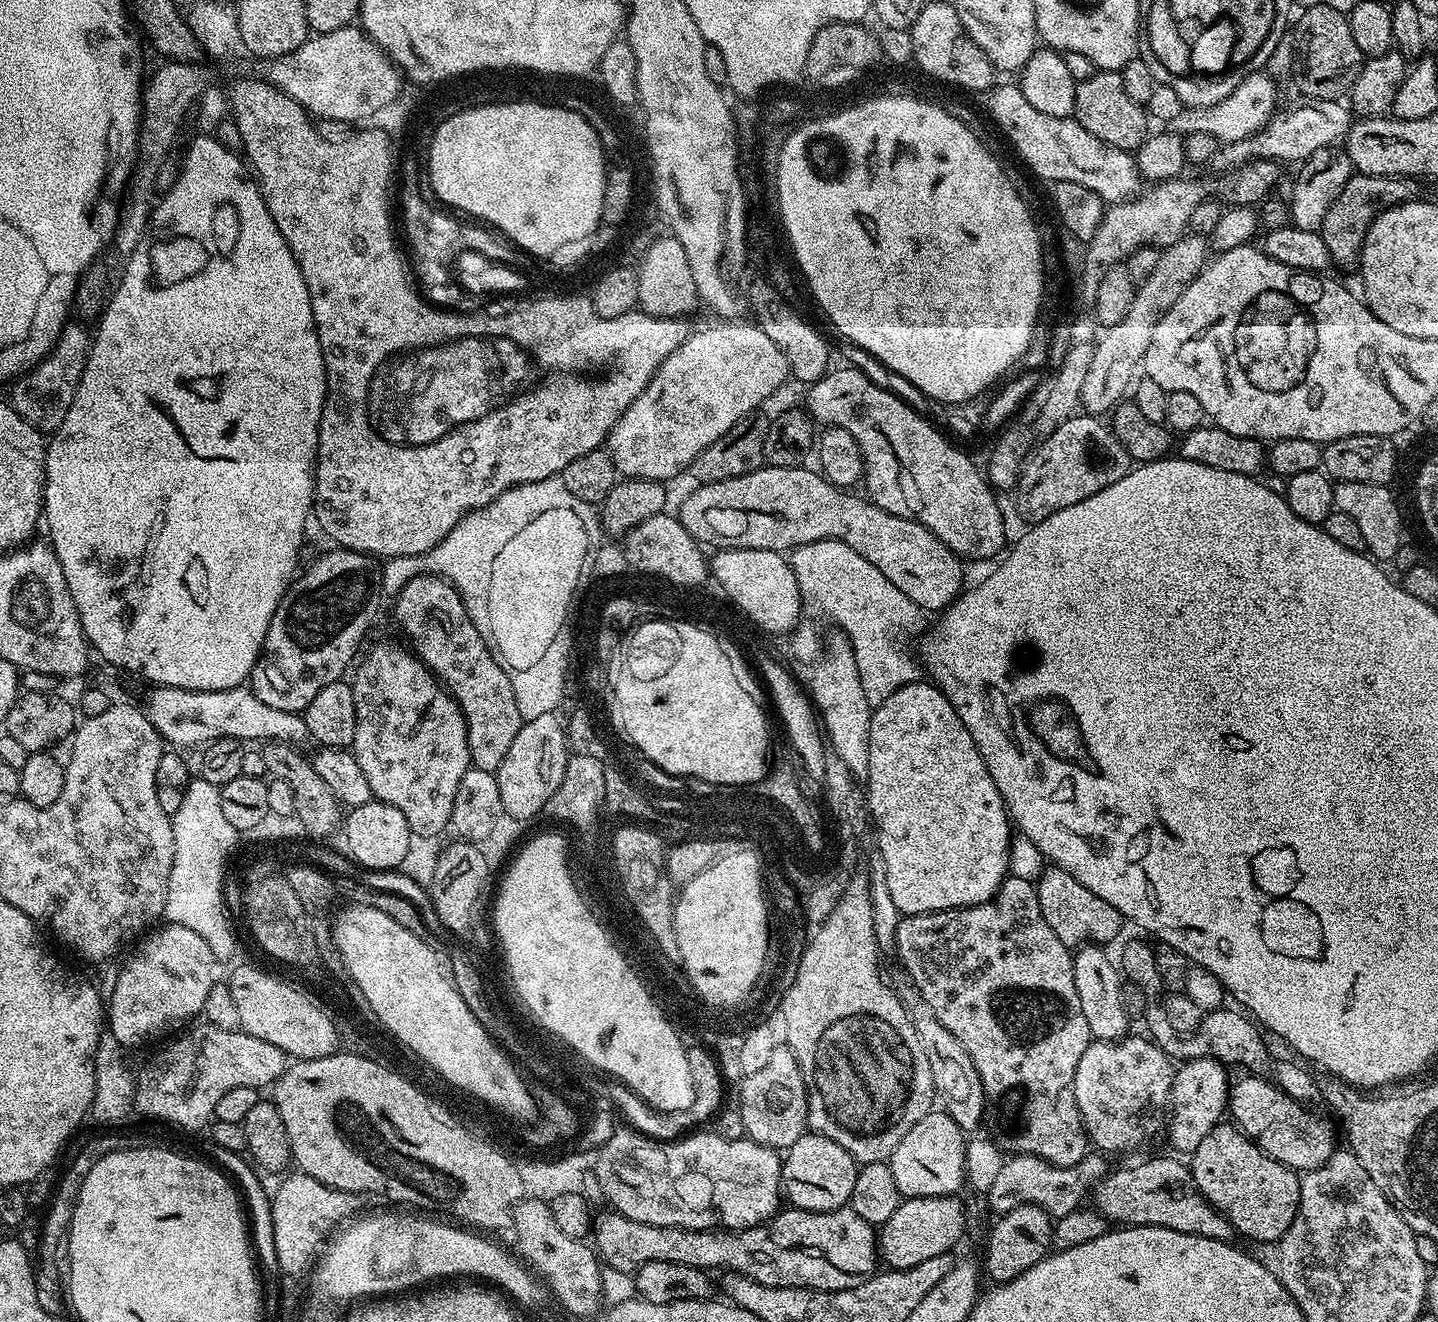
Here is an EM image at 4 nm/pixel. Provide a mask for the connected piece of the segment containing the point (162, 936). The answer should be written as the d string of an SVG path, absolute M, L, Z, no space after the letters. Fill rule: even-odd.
M165 923L163 927L149 931L135 945L137 948L129 954L128 961L124 960L120 964L114 996L106 1004L107 1027L112 1030L118 1042L128 1050L138 1047L139 1044L148 1044L151 1040L158 1039L159 1036L167 1037L169 1034L175 1033L181 1026L195 1021L204 1011L210 990L221 979L222 961L216 957L214 950L210 950L210 946L206 946L206 942L201 936L194 934L194 930L186 930L186 926Z

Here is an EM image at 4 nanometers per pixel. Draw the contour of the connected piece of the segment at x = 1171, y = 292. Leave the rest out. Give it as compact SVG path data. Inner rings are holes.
M1185 234L1178 242L1161 251L1158 267L1150 273L1150 278L1146 278L1146 282L1137 287L1130 302L1130 310L1126 310L1126 318L1122 318L1122 322L1114 326L1103 329L1099 333L1100 341L1095 341L1090 370L1086 373L1086 382L1080 395L1085 413L1097 418L1103 417L1111 413L1112 409L1129 395L1141 371L1154 329L1158 327L1160 319L1172 309L1174 302L1182 298L1185 288L1195 282L1204 265L1209 263L1208 252L1210 253L1209 241L1200 234Z

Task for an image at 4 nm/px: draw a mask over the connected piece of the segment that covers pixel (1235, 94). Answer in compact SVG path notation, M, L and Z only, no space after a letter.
M1252 72L1222 102L1210 107L1185 106L1167 124L1167 131L1183 137L1190 134L1210 134L1219 143L1242 140L1265 127L1274 116L1278 100L1275 84L1275 79L1267 73Z

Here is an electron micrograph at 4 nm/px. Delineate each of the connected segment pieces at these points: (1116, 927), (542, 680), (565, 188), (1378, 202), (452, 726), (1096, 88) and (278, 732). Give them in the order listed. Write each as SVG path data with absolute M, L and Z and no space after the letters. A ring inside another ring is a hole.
M1047 865L1035 885L1042 916L1054 934L1069 948L1086 943L1106 946L1108 942L1116 939L1126 926L1124 916L1115 910L1110 902L1105 902L1100 895L1091 893L1072 874L1066 873L1066 870L1056 865Z
M560 476L519 484L498 494L498 498L494 498L494 502L485 508L463 516L454 530L442 538L439 546L431 548L423 556L393 556L385 559L382 564L382 588L389 594L401 592L408 580L421 575L425 569L431 575L442 576L454 585L478 634L488 649L493 654L498 653L499 659L508 667L521 721L539 720L547 717L552 704L556 703L560 693L560 664L564 664L564 656L544 656L544 650L564 618L568 592L572 592L576 575L582 570L581 563L589 559L590 529L597 520L593 505L582 502L582 498L574 498L574 494L566 490Z
M505 102L481 104L479 107L465 108L437 126L428 148L428 176L432 191L441 205L461 208L476 220L491 226L509 238L517 248L533 257L537 252L552 252L556 244L564 244L564 240L572 240L572 236L584 236L591 224L596 224L600 212L600 198L604 192L605 156L600 144L599 135L592 124L579 112L556 107L554 105L536 104L529 102Z
M1354 174L1346 182L1342 194L1334 198L1334 206L1326 214L1320 227L1322 242L1326 242L1329 261L1340 268L1348 268L1360 259L1360 251L1364 245L1366 234L1374 222L1374 218L1395 204L1406 204L1421 195L1415 179L1406 176L1365 176Z
M384 640L374 645L359 657L351 673L356 729L350 751L358 766L362 766L362 774L366 774L373 797L394 806L394 810L402 810L402 818L406 818L413 837L436 836L451 825L458 782L462 782L462 774L472 767L468 727L456 699L411 647L400 644Z
M1098 70L1090 78L1077 83L1074 94L1074 119L1102 142L1131 154L1135 153L1150 134L1150 117L1145 105L1134 102L1134 98L1126 95L1126 86L1122 86L1119 72Z
M159 685L150 691L148 702L144 704L147 718L163 741L180 750L201 747L220 738L235 738L241 742L280 740L294 746L309 739L303 715L267 706L254 695L251 687L245 685L224 691L186 691L184 688Z

